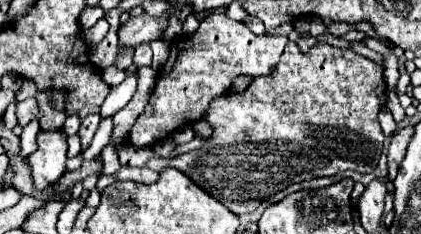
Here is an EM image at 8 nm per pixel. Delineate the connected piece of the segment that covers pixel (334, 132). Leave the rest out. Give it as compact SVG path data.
M288 42L286 48L284 48L284 54L274 70L274 74L270 78L256 78L244 92L236 94L236 92L230 92L230 94L224 94L220 98L214 98L206 110L206 120L212 124L214 128L214 134L210 136L210 140L206 142L204 148L200 150L194 150L194 152L186 152L186 154L180 154L176 156L174 160L164 160L164 158L158 158L154 156L154 152L150 152L148 148L134 148L134 146L124 146L124 148L118 148L118 156L120 156L120 162L122 166L146 166L146 168L152 168L156 172L172 166L172 168L178 168L182 170L186 176L190 176L200 188L204 188L210 196L214 196L218 202L222 202L230 212L242 216L242 214L248 214L252 210L256 210L260 206L260 202L268 200L270 196L274 196L276 192L280 192L282 188L294 184L294 182L302 182L302 180L310 180L310 178L316 178L316 176L334 176L338 172L344 172L344 170L356 170L356 172L372 172L380 160L380 154L382 154L382 142L384 142L384 134L382 134L382 128L376 120L378 116L378 110L386 104L386 84L384 84L384 76L382 76L382 66L374 60L368 60L366 56L360 56L358 52L350 50L350 48L336 48L336 46L330 46L330 44L314 44L310 48L308 54L302 54L300 48L294 44L294 42Z

